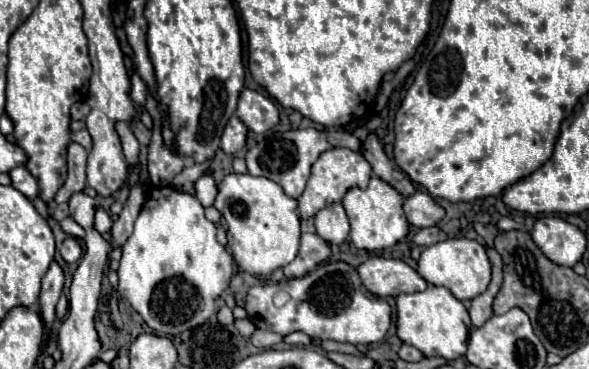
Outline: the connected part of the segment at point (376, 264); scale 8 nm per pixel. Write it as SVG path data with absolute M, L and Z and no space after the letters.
M368 258L358 266L358 274L368 292L380 298L396 298L400 294L422 292L428 288L426 280L410 264L394 258Z

